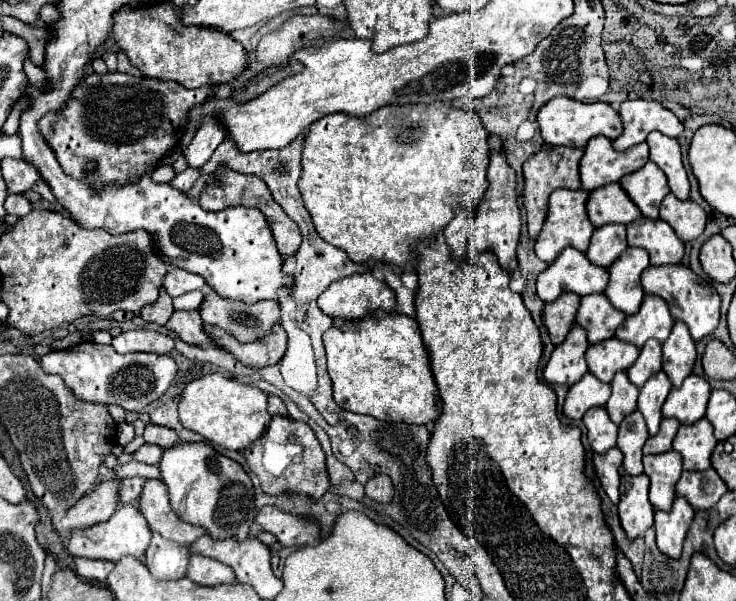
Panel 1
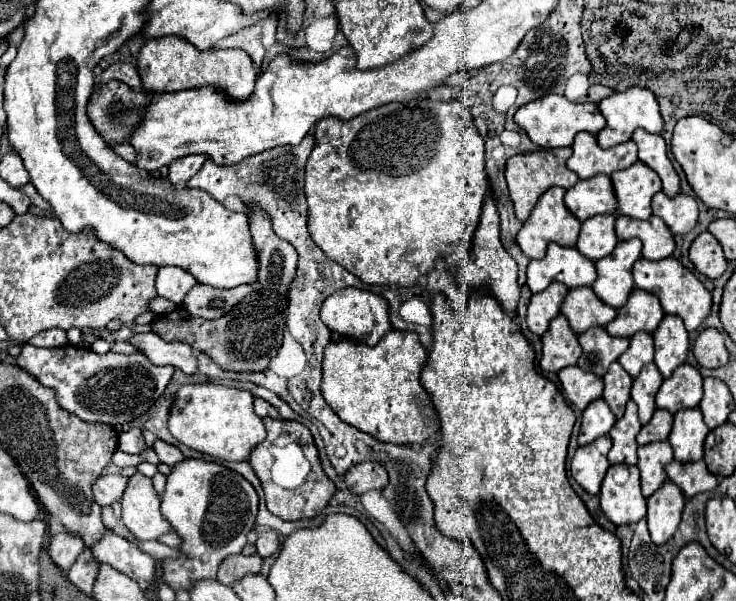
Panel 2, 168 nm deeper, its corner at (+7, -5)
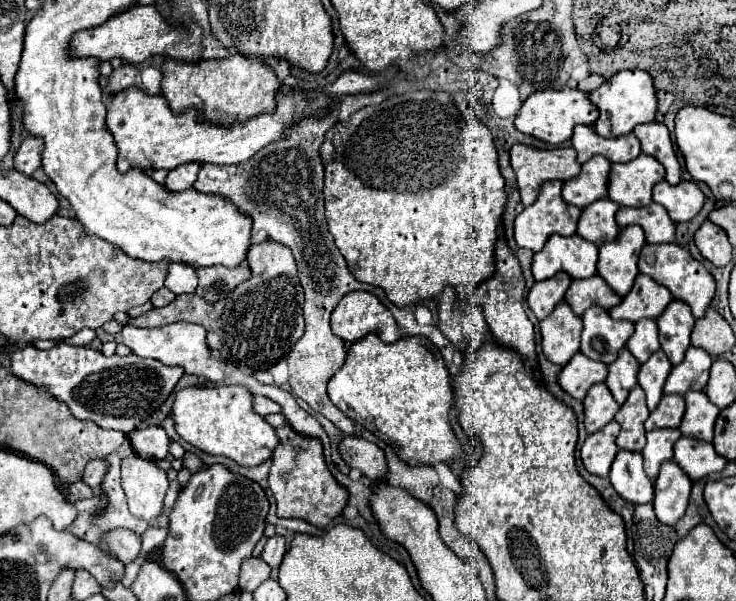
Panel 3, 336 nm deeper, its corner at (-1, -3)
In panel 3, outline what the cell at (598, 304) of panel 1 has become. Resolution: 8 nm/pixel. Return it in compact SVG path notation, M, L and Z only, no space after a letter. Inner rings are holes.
M593 275L589 279L573 281L567 289L565 301L571 305L575 315L583 315L593 305L599 305L609 311L611 307L621 303L621 297L615 295L599 275Z

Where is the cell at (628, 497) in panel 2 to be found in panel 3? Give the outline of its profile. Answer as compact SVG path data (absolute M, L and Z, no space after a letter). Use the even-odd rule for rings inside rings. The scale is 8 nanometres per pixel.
M619 451L609 473L609 481L615 493L633 505L653 501L653 483L643 471L641 453Z

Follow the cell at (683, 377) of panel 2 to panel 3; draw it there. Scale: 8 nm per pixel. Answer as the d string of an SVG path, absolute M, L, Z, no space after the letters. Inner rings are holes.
M689 347L683 363L671 369L663 387L665 395L685 395L687 391L703 391L709 381L711 357L697 347Z

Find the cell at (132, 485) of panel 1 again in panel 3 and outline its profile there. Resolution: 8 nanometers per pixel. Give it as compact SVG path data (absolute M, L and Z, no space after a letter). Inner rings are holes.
M101 459L101 461L91 461L91 463L87 463L87 467L85 467L83 483L87 483L91 489L99 489L101 483L105 481L107 471L109 471L109 463L107 463L105 459Z

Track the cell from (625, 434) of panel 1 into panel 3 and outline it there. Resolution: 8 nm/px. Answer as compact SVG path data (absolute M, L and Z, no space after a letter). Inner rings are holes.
M635 387L627 401L621 405L619 413L615 415L615 421L621 425L621 433L617 437L617 447L625 451L637 451L641 453L645 447L645 429L643 423L649 415L649 409L645 405L645 393L641 387Z

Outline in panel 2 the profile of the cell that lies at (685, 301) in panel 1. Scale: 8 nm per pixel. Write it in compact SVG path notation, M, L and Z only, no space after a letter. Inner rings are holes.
M643 257L637 259L633 265L633 281L635 287L657 295L665 313L679 315L687 331L695 331L703 323L703 319L711 313L711 293L697 279L697 275L687 267L683 267L681 261L677 261L675 257L665 257L663 261L647 261Z

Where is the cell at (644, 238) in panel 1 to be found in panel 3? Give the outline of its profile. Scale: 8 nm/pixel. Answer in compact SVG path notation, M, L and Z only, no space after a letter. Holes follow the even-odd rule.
M651 203L651 207L627 209L621 207L617 215L619 227L641 225L645 231L647 243L673 243L675 241L675 223L669 219L667 211L659 207L659 203Z

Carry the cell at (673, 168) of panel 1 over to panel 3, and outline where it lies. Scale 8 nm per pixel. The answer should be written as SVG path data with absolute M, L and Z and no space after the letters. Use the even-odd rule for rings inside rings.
M653 121L653 123L643 123L643 125L635 127L633 133L641 141L641 151L655 157L665 167L665 179L671 185L677 185L681 181L681 167L679 167L677 155L673 151L669 129L661 123Z

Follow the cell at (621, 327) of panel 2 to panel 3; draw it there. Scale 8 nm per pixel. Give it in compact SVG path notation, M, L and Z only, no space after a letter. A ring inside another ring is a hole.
M639 275L633 289L623 297L619 307L613 307L609 311L609 315L613 321L631 323L637 323L641 319L657 319L671 301L671 293L665 287L659 287L659 283L655 283L653 279Z

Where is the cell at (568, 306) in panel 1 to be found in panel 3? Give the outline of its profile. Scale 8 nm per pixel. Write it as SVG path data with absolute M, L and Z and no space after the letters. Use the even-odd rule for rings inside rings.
M559 273L553 279L545 279L545 281L537 281L529 295L527 295L527 303L529 309L535 313L535 317L541 321L545 317L551 315L551 311L555 309L555 305L559 305L565 299L565 293L571 285L571 277L567 273Z

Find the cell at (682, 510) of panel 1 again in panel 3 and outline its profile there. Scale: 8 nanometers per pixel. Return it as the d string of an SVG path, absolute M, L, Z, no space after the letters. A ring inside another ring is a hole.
M663 463L659 479L655 481L655 515L659 523L675 527L683 517L691 493L691 479L683 475L681 467L673 463Z

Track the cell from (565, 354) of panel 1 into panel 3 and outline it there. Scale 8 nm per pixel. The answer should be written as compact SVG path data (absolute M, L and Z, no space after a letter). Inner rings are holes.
M559 303L555 313L541 321L543 355L557 365L565 365L577 351L581 339L581 317L577 317L567 303Z

